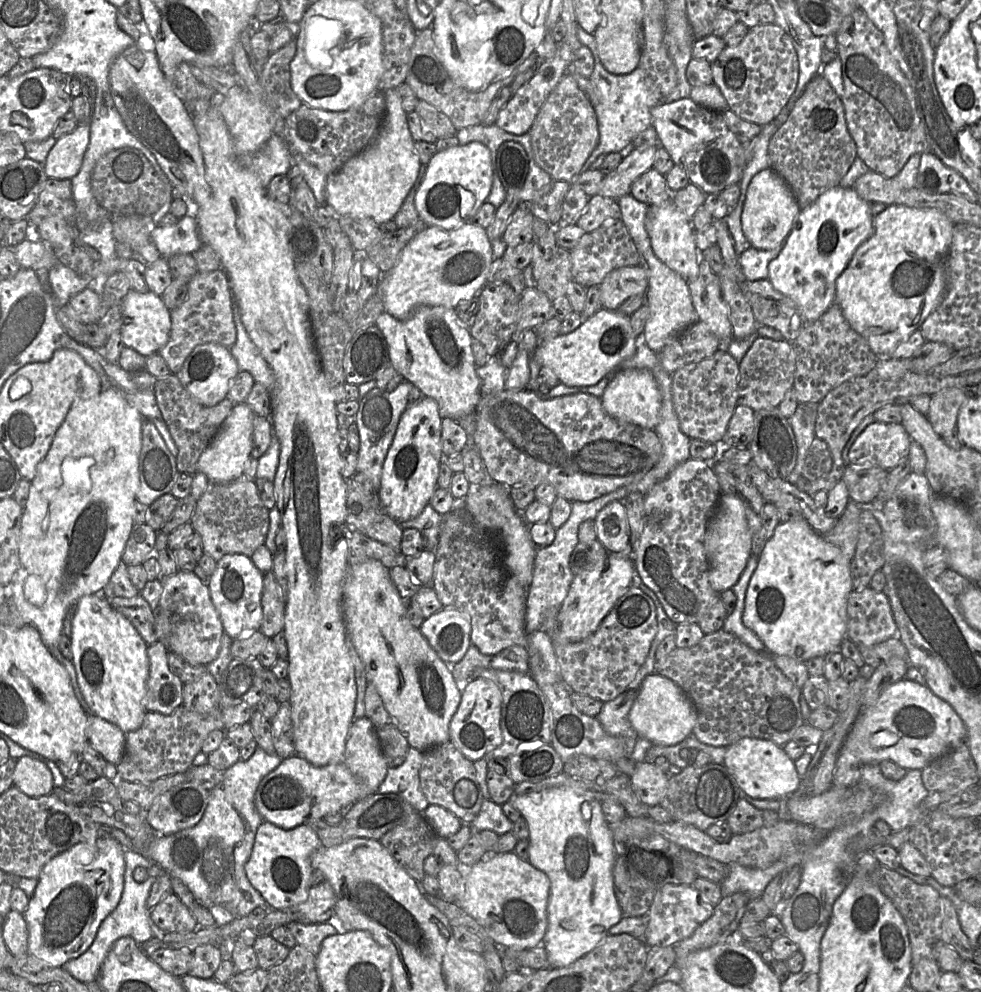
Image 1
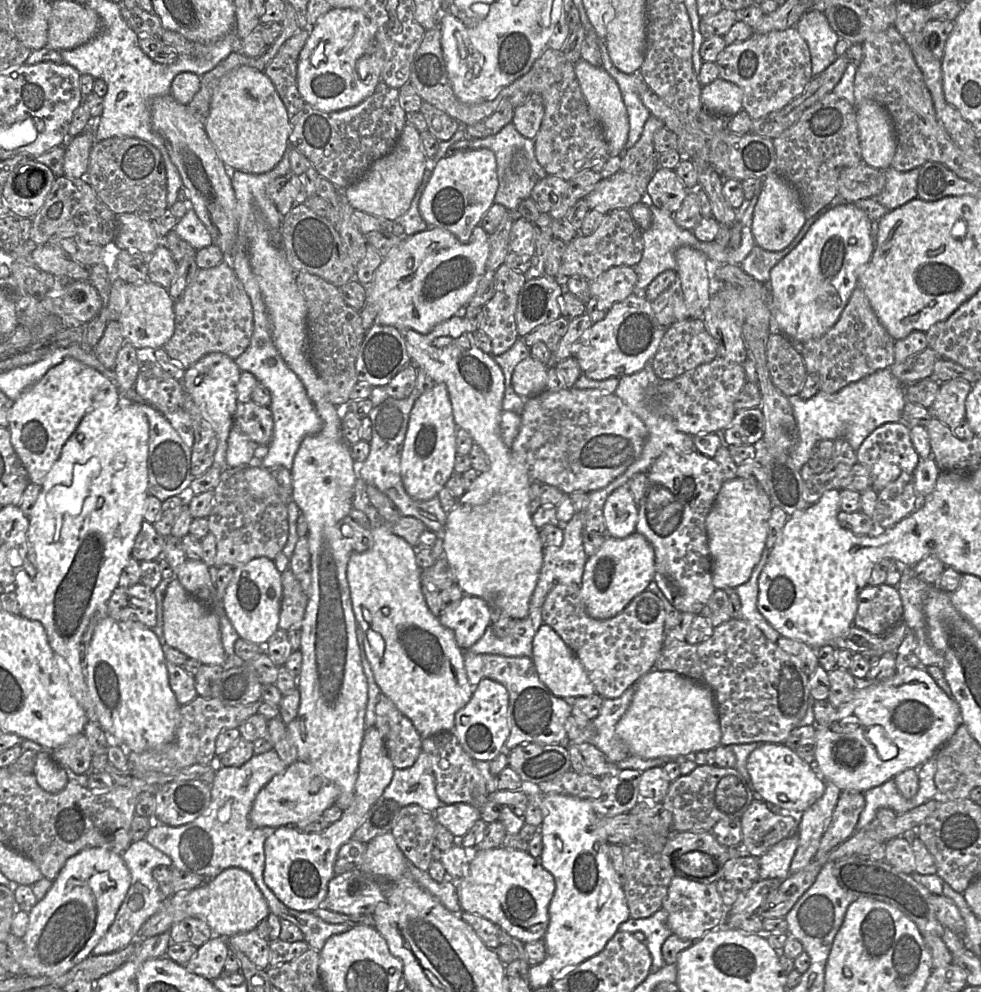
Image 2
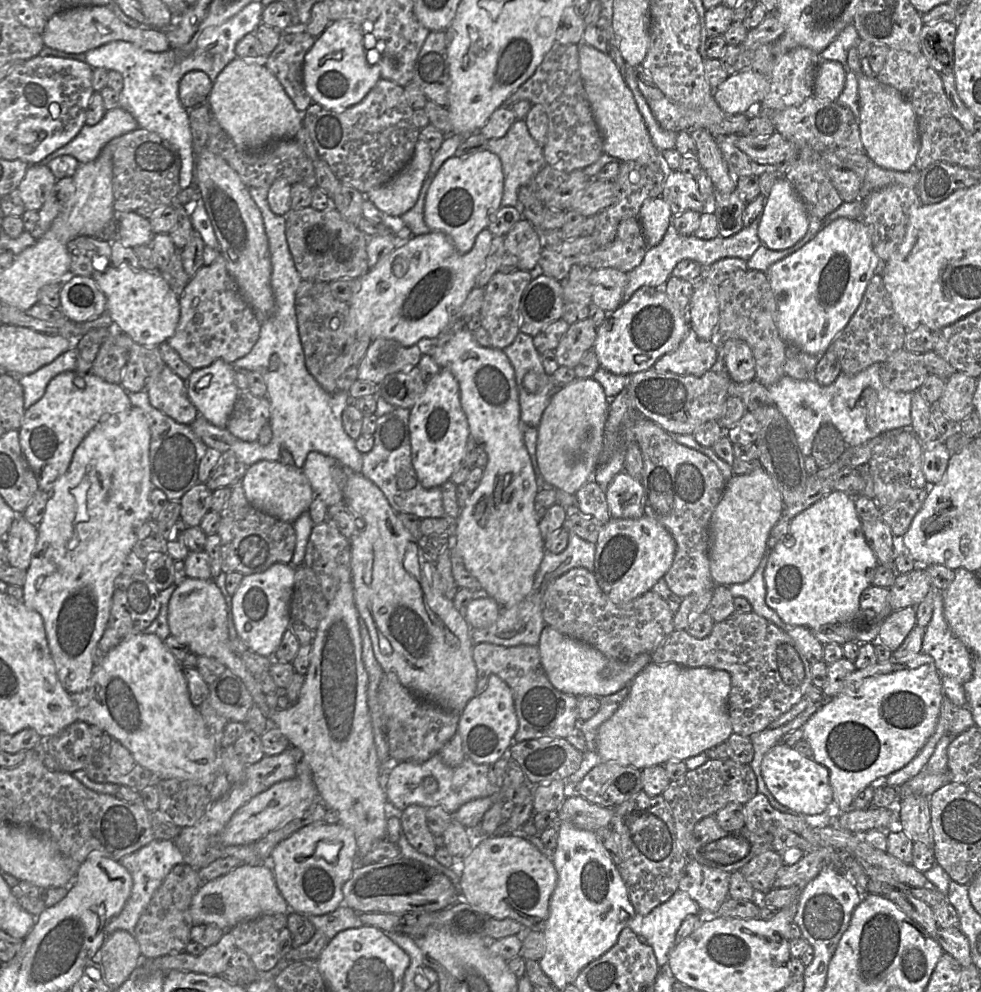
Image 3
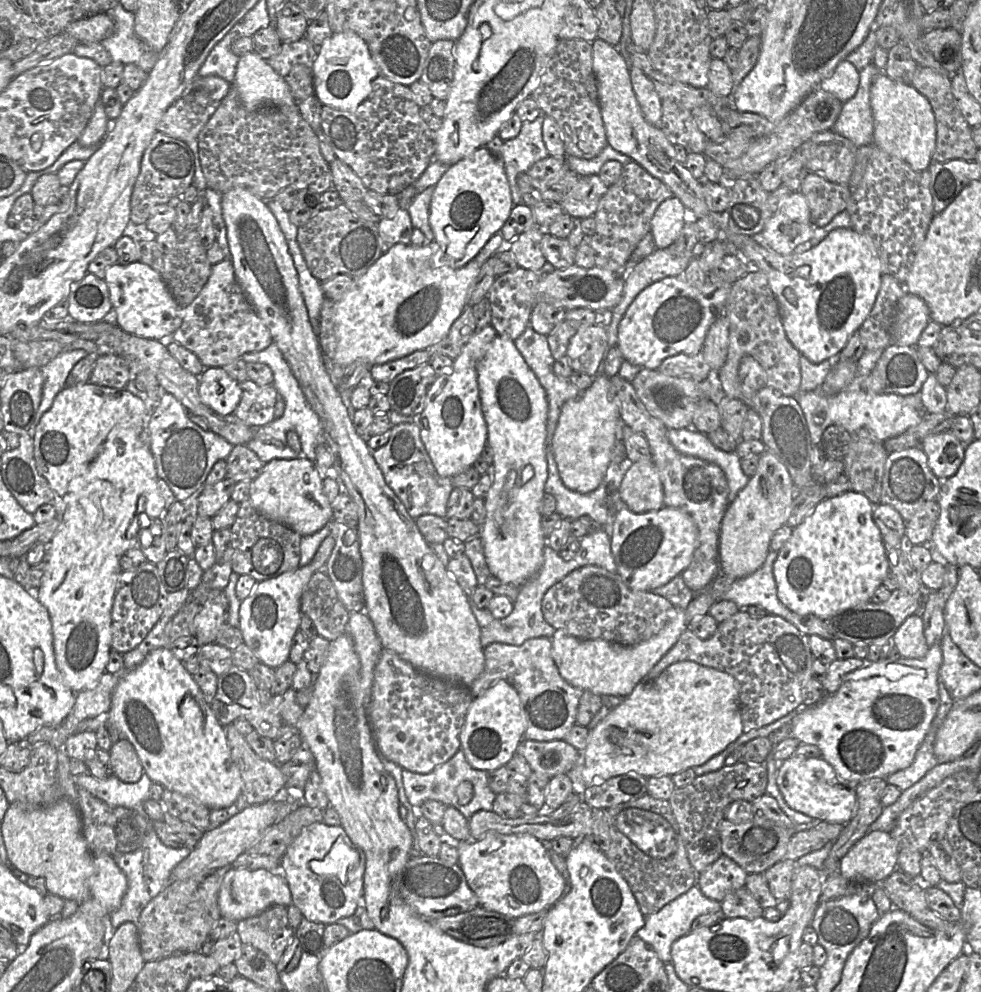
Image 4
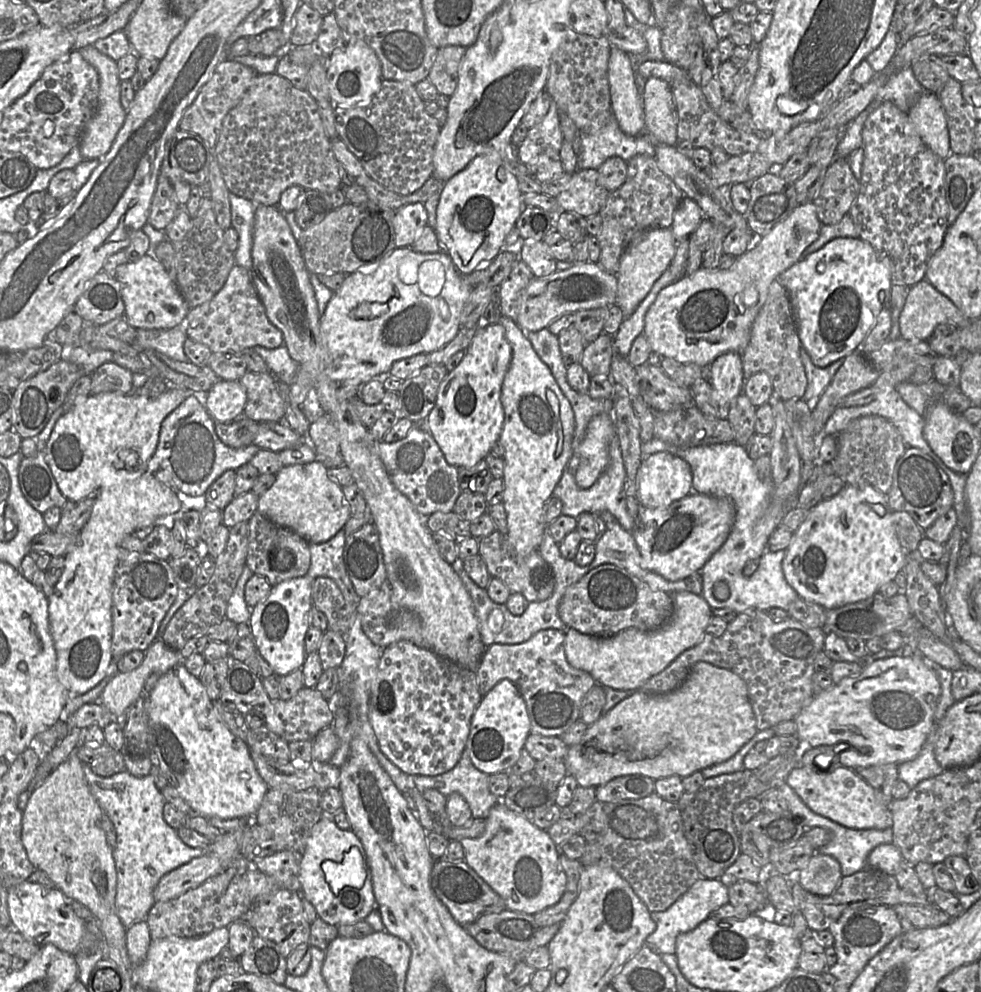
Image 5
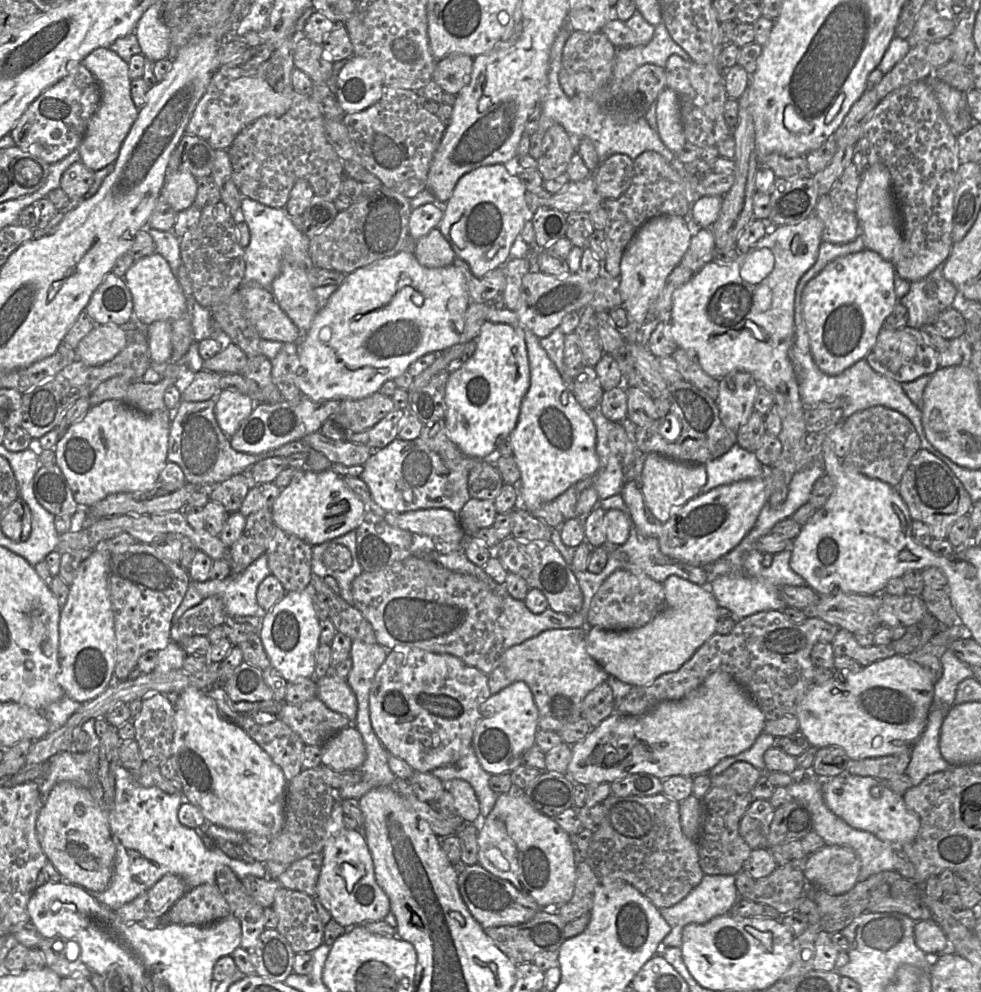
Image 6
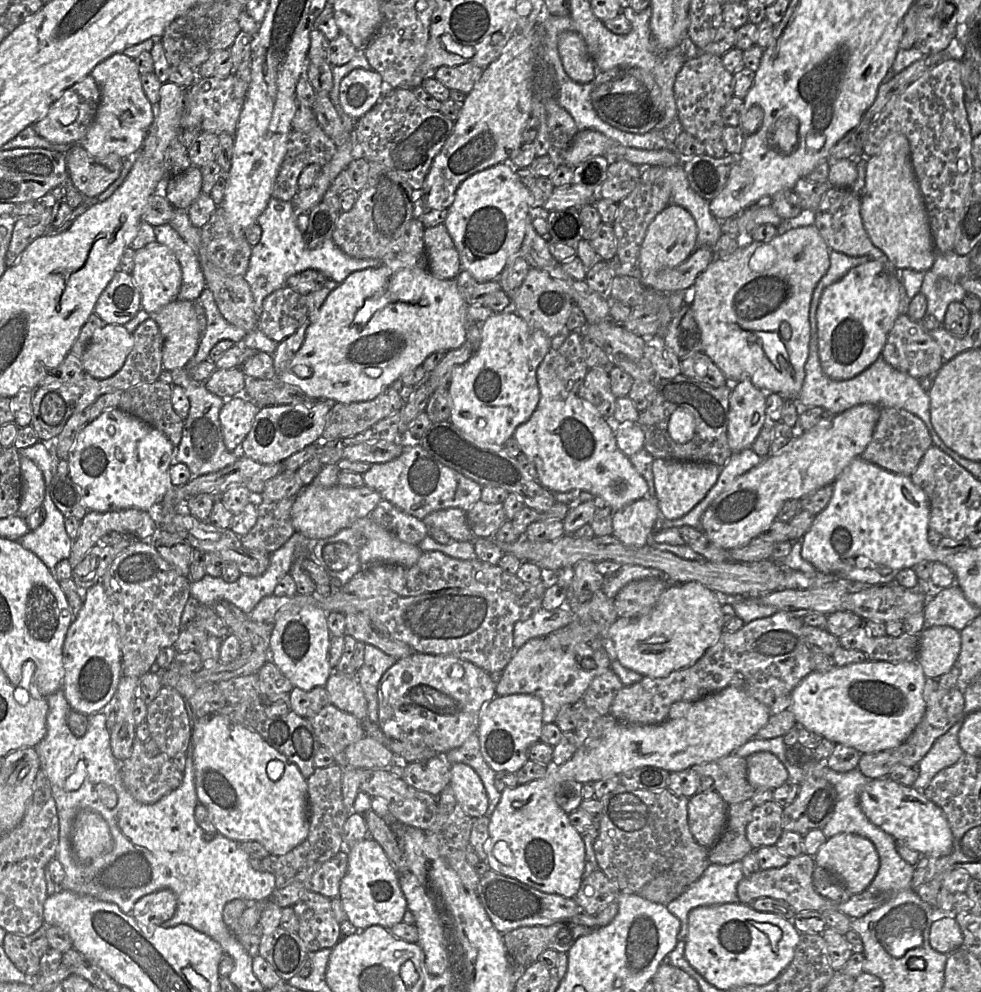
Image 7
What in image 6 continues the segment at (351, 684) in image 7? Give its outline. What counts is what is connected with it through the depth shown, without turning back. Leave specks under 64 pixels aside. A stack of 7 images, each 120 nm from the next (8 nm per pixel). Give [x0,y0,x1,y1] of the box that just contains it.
[317,675,358,722]

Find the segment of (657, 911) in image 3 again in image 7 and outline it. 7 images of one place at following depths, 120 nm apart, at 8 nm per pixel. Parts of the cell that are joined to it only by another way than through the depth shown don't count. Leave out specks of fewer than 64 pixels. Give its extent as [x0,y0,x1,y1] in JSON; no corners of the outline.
[666,860,744,941]

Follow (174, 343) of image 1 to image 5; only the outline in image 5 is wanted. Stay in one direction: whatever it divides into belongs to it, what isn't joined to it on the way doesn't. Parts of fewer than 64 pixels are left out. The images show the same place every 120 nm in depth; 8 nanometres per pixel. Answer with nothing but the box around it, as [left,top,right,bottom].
[184,264,284,353]

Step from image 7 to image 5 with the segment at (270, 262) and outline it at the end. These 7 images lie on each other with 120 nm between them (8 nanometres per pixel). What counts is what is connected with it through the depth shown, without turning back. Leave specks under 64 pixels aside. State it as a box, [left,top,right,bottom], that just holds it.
[230,192,258,270]

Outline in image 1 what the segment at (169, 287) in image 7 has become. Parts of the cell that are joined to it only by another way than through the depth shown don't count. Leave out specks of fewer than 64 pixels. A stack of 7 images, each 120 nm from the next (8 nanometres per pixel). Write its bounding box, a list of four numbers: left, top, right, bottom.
[121,290,171,357]

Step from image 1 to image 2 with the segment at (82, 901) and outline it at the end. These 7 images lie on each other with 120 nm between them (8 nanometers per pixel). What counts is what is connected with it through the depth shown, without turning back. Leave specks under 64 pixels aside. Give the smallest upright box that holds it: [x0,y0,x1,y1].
[22,847,131,976]

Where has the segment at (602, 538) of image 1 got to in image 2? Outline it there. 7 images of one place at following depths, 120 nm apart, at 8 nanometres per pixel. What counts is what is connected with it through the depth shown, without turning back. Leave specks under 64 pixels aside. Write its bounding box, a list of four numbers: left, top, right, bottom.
[602,485,639,539]

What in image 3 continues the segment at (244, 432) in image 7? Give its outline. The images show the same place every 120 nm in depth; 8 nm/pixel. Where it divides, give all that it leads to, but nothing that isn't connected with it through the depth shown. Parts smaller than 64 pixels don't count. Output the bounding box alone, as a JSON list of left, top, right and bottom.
[186,359,240,427]

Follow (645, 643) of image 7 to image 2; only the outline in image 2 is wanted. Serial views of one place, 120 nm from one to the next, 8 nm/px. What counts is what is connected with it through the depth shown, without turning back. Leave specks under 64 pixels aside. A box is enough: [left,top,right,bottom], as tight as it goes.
[531,626,596,701]

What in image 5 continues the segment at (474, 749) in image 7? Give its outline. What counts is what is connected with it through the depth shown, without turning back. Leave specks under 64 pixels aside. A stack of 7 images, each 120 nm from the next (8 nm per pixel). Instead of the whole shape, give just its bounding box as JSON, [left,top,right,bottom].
[411,750,498,819]

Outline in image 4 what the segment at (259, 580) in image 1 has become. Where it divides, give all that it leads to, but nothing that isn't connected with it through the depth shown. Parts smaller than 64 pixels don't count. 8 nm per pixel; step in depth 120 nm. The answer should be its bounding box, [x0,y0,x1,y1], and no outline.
[239,535,335,669]

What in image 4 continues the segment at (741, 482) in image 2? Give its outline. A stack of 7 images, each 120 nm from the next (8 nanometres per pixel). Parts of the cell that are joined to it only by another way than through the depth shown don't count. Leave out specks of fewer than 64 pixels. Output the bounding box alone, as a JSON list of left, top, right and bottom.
[718,450,797,579]

